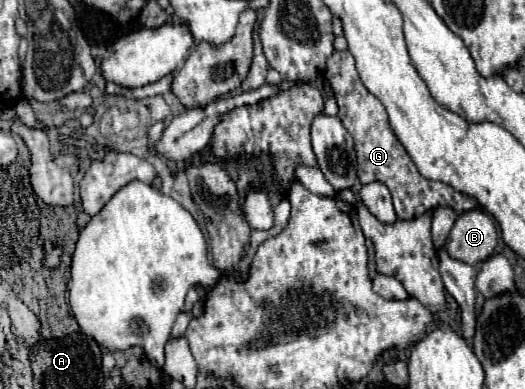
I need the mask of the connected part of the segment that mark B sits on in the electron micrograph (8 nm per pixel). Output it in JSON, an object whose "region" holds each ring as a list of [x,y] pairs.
{"region":[[[468,210],[458,216],[444,250],[470,266],[492,256],[498,242],[494,218],[484,210]]]}

